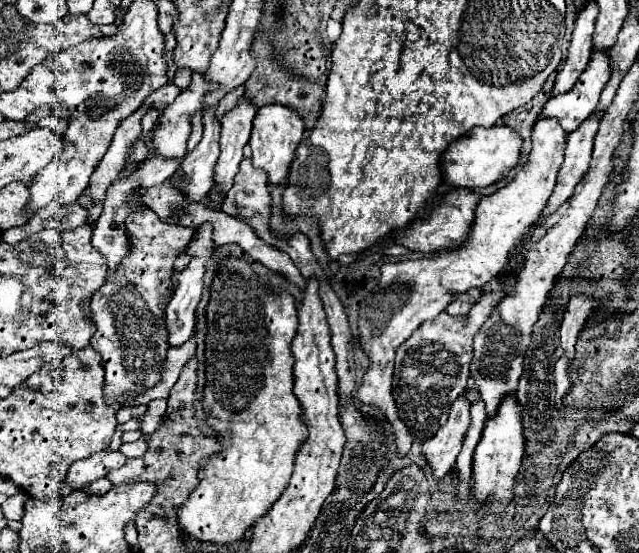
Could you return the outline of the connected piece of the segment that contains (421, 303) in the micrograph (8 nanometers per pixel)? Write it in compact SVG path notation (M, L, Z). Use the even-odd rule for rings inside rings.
M540 118L532 128L532 150L524 168L510 184L478 200L474 210L474 226L470 228L470 236L466 236L466 244L462 248L446 248L446 252L438 252L432 258L384 264L380 268L378 290L360 304L358 342L368 356L370 366L362 378L356 398L360 404L376 406L386 416L396 436L398 458L404 458L410 452L414 438L398 418L396 404L390 394L396 348L406 342L420 324L434 320L452 302L454 292L460 294L468 288L482 288L486 282L498 276L498 272L508 264L508 254L516 242L542 214L542 208L554 190L556 174L564 160L564 148L566 132L560 128L558 120Z

